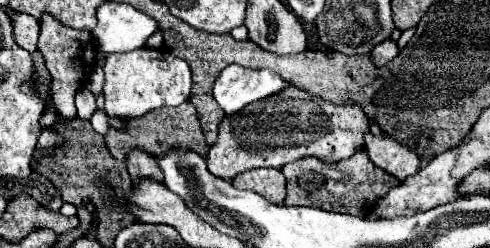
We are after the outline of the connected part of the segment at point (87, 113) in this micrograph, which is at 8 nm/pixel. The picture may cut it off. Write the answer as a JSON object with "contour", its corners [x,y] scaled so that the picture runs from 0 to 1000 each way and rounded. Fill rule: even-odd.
{"contour":[[[167,351],[155,375],[155,440],[159,440],[159,472],[176,488],[184,488],[188,456],[196,448],[196,391],[176,351]]]}

